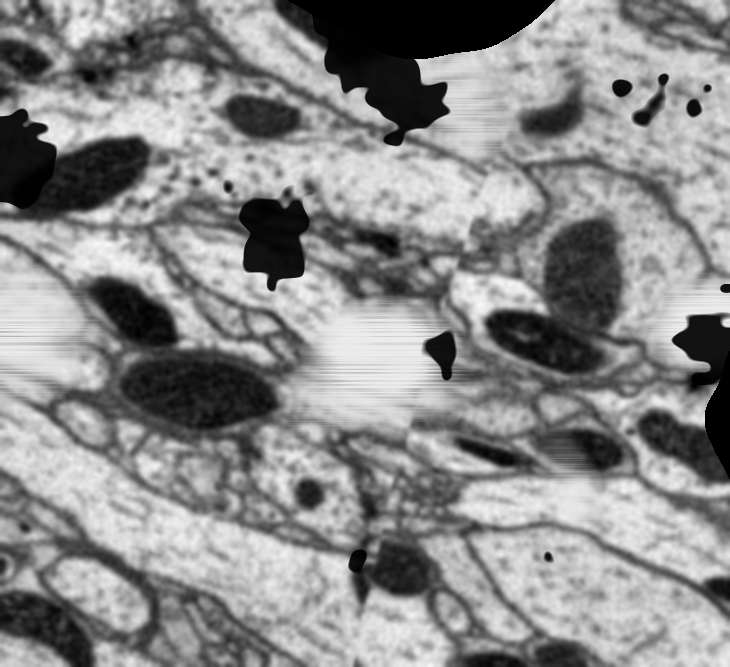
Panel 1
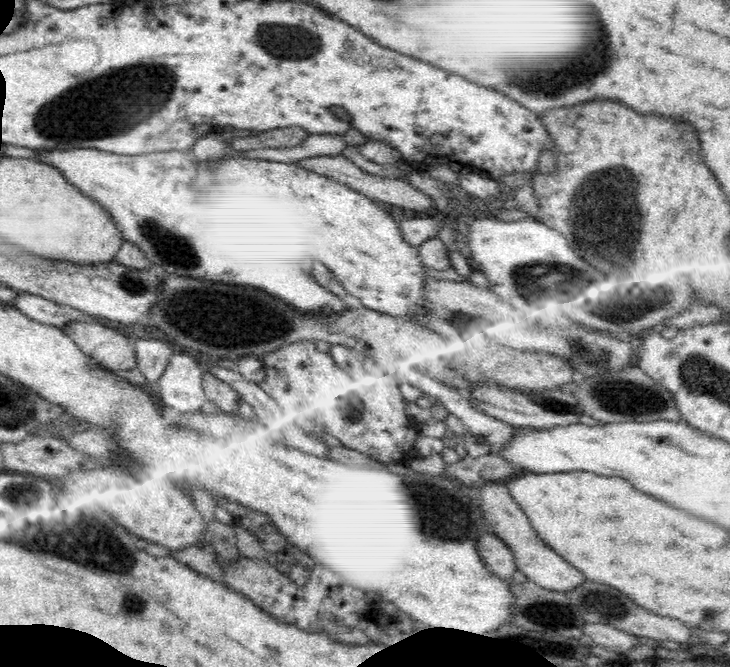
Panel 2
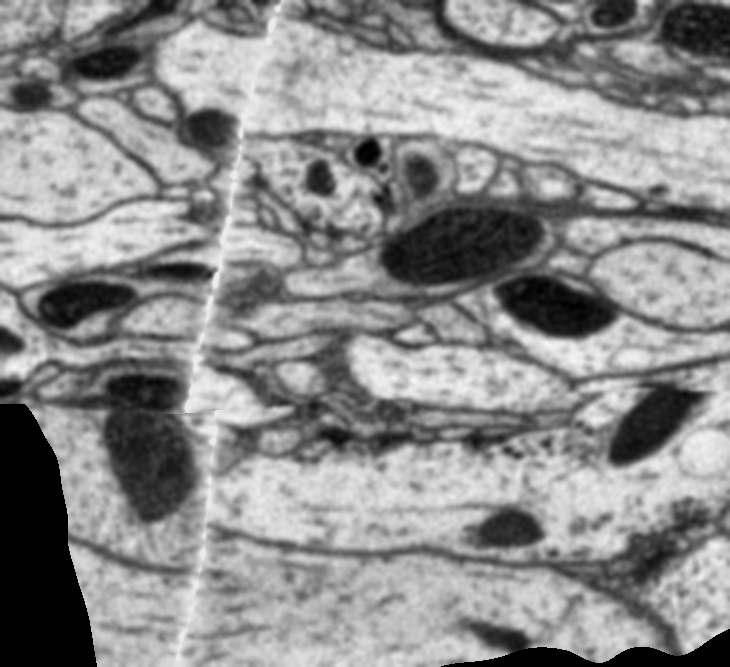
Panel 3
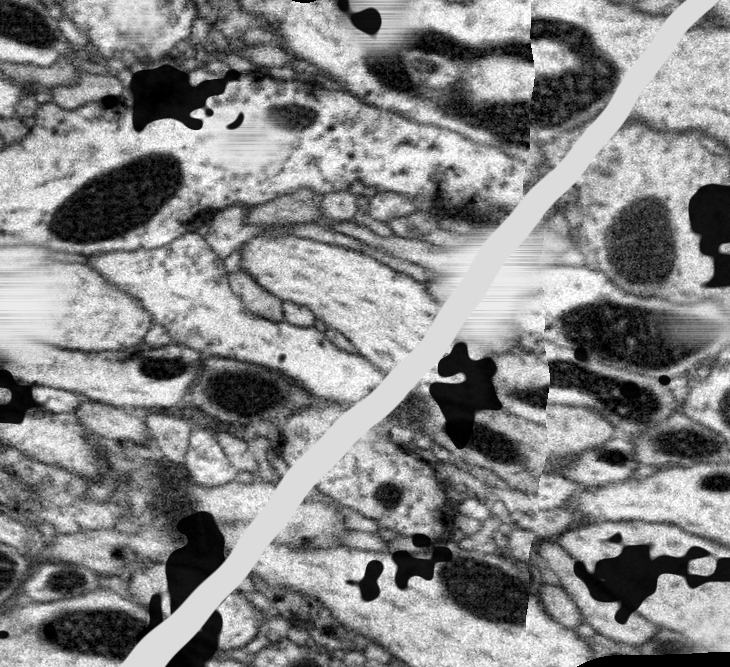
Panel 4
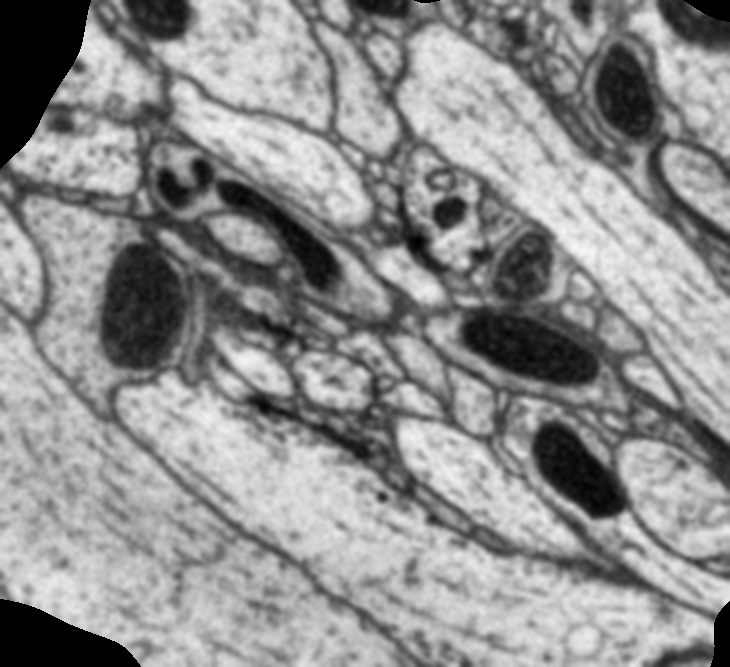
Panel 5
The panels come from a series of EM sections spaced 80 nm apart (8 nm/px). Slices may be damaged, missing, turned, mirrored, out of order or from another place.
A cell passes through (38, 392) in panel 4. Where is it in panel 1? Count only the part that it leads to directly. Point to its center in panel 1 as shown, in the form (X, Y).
(38, 393)

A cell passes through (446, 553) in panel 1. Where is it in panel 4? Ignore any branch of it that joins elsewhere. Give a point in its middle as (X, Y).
(600, 609)

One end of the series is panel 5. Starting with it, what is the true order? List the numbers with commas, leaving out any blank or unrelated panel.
5, 3, 1, 2, 4

